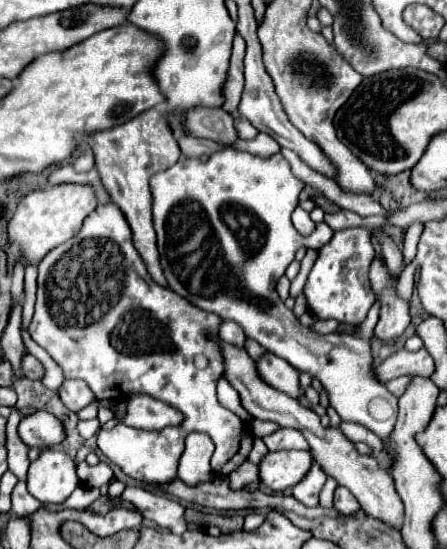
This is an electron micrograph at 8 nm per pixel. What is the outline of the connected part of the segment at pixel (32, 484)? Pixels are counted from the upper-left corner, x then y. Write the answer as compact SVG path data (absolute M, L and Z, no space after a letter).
M57 450L43 452L29 466L27 490L43 504L61 504L79 486L75 462Z

